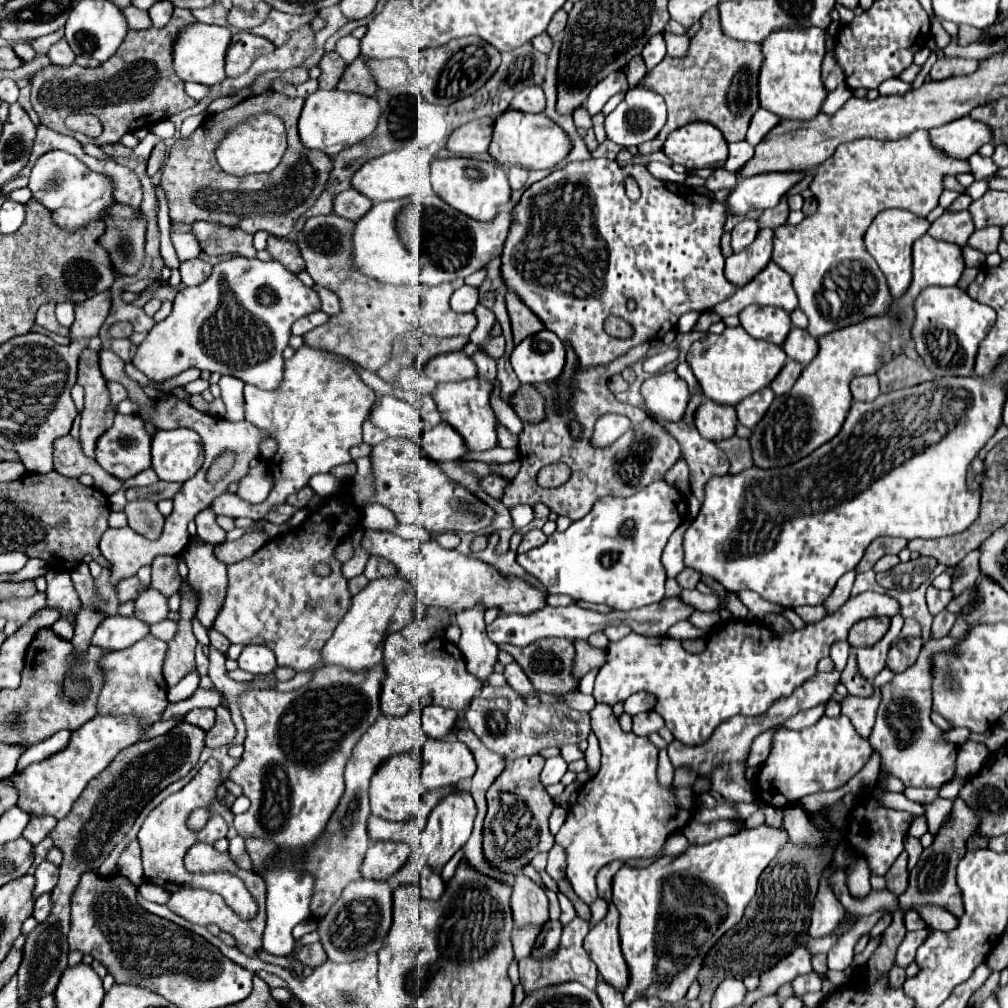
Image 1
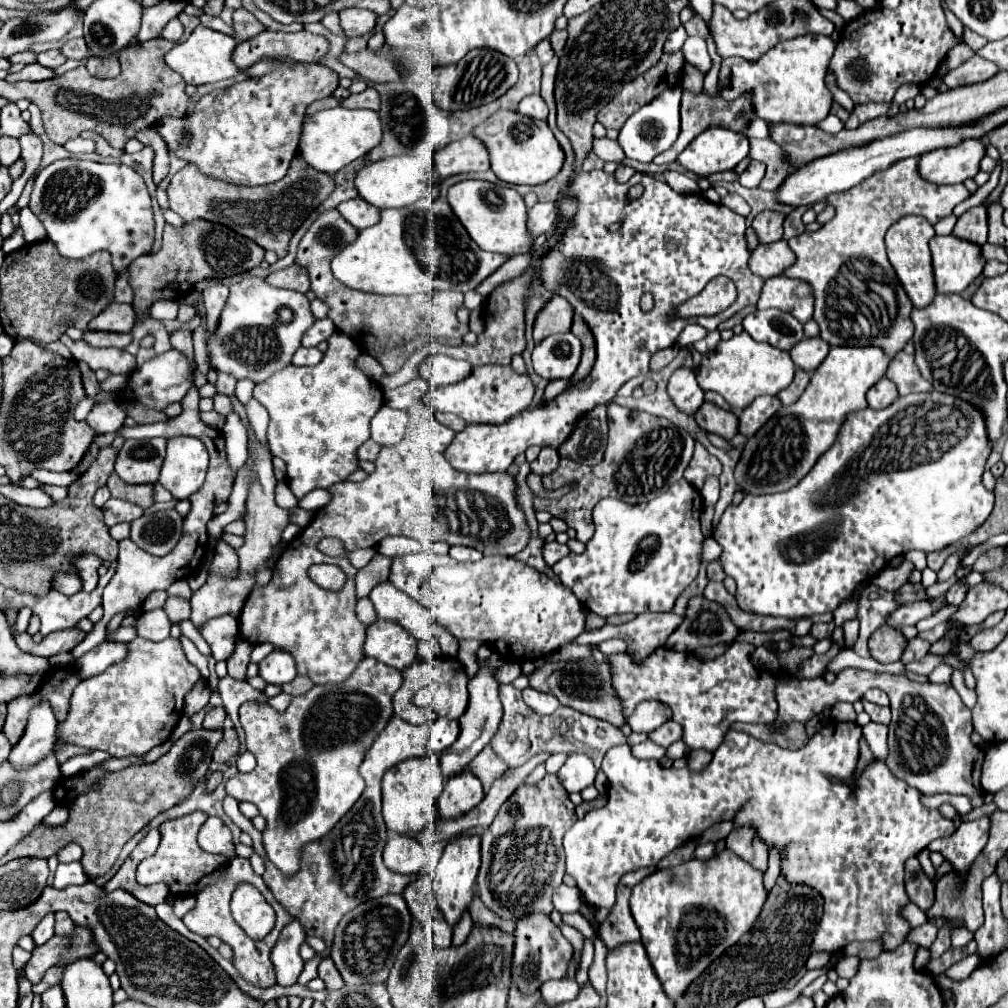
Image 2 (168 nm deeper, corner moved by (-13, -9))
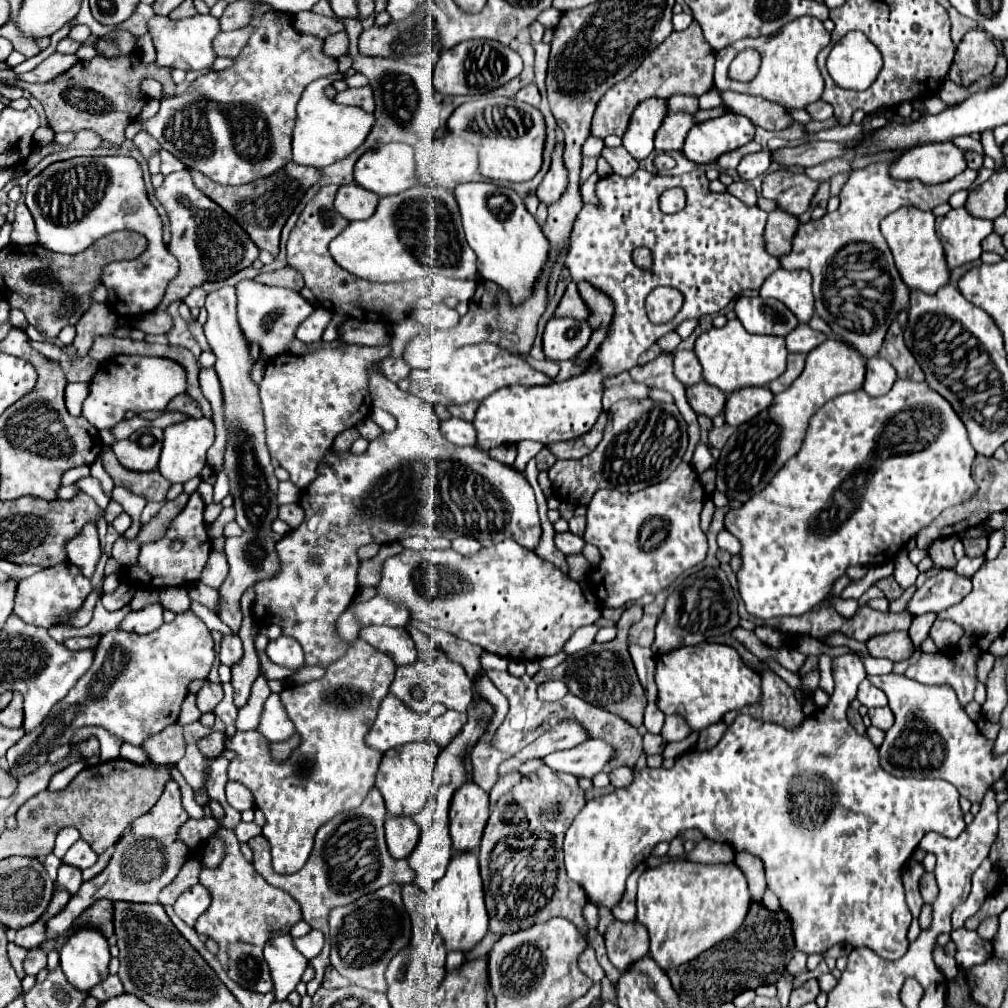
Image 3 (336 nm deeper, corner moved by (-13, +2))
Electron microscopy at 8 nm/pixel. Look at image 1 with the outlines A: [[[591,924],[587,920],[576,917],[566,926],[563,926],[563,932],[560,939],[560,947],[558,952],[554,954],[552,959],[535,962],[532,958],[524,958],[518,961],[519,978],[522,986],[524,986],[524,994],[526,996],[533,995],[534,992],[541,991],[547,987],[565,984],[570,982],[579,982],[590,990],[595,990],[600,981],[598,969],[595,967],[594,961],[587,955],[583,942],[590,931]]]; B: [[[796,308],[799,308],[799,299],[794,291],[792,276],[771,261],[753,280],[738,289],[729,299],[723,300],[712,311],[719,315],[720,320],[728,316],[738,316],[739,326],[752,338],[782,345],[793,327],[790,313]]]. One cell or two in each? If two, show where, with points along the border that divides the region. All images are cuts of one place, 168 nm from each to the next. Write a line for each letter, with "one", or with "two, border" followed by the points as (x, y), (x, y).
A: one
B: two, border (738, 315), (746, 305), (754, 303), (781, 307), (789, 315)

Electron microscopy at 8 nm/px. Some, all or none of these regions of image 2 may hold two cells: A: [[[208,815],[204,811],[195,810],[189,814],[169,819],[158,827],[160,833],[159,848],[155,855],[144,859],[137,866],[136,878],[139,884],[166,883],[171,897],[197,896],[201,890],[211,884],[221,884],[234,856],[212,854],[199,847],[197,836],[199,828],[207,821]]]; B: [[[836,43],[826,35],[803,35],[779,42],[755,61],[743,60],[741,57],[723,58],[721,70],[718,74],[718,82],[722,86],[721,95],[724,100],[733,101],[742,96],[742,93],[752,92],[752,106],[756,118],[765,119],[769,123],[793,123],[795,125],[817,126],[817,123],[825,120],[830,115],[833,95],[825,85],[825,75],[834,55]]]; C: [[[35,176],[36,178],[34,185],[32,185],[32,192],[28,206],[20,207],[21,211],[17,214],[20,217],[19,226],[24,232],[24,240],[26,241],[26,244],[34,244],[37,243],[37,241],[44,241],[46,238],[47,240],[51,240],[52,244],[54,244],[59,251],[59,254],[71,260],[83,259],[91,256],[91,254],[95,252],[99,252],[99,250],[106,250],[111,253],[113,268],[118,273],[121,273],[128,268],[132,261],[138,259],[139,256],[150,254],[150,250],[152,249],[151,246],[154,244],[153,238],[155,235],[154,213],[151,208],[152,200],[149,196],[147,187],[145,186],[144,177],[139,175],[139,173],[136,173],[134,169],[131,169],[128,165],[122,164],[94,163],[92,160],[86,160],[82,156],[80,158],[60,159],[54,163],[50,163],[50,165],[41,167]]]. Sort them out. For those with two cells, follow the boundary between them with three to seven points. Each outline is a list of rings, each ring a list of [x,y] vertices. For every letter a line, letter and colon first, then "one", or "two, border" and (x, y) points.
A: one
B: one
C: two, border (28, 206), (42, 224), (46, 237)

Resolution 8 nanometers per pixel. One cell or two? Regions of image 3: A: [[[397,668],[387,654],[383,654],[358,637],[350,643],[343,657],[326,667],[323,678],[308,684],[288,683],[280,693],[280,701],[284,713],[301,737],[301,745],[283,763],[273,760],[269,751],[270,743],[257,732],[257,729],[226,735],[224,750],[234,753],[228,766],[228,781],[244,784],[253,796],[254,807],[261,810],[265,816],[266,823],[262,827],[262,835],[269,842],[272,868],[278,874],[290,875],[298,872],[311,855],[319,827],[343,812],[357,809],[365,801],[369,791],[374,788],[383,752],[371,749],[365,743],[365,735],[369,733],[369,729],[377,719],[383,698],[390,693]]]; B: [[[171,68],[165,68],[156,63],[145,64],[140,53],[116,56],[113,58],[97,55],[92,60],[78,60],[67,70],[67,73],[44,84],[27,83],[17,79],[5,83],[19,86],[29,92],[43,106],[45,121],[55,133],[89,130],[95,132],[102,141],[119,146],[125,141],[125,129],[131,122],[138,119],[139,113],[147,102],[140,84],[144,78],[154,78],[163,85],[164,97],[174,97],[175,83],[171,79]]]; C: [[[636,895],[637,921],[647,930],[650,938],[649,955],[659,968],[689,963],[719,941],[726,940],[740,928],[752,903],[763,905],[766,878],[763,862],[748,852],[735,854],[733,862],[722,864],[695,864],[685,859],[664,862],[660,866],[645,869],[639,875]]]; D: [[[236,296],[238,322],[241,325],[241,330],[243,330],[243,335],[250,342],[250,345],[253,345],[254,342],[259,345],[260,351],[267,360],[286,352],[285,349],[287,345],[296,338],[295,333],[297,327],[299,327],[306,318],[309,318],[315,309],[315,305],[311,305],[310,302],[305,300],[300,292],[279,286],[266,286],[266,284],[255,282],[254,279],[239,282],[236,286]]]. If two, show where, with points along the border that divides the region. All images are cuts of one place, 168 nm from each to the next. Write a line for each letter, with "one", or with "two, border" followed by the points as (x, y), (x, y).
A: one
B: one
C: two, border (732, 863), (741, 870), (746, 879), (746, 885), (752, 902)
D: one

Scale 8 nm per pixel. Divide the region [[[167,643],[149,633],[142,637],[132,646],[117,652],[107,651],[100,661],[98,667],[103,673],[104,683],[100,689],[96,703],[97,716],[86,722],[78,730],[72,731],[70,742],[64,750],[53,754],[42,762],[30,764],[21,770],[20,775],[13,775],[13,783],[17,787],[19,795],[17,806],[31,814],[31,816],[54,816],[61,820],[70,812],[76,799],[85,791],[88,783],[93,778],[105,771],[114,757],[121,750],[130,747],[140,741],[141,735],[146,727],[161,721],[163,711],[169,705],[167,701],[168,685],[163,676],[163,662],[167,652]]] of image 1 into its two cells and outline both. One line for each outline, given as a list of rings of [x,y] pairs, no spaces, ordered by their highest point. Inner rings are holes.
[[[149,633],[125,650],[107,651],[98,661],[104,683],[96,703],[97,715],[129,715],[135,717],[145,728],[161,721],[163,711],[166,711],[169,705],[167,701],[169,686],[163,676],[163,662],[167,648],[166,642]]]
[[[97,715],[92,720],[86,722],[78,730],[72,731],[70,742],[64,750],[53,754],[50,758],[42,760],[42,762],[30,764],[27,768],[21,770],[20,775],[13,775],[13,783],[17,787],[19,795],[17,806],[22,810],[31,814],[31,816],[54,816],[57,820],[61,820],[70,812],[76,799],[80,797],[82,791],[85,791],[88,783],[93,778],[105,771],[114,757],[121,750],[130,747],[135,742],[140,741],[141,735],[145,731],[135,717],[129,715],[111,716]]]

